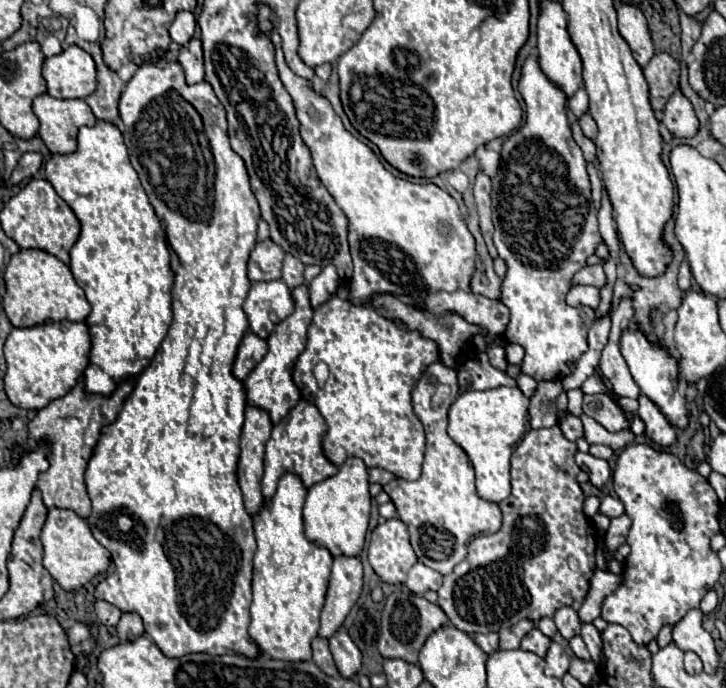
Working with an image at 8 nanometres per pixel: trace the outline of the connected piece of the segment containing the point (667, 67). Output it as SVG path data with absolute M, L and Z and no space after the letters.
M656 54L644 66L644 78L650 86L650 104L654 110L664 110L668 98L678 90L680 64L670 54Z

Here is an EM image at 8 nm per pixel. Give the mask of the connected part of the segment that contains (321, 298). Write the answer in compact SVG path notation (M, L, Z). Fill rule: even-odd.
M332 264L324 266L322 272L310 282L312 308L318 308L320 304L324 304L338 290L338 284L340 284L340 278L336 274L336 268Z

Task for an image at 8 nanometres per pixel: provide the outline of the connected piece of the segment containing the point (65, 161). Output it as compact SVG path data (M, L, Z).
M98 120L94 126L84 126L78 132L78 148L72 154L52 154L46 162L46 180L54 186L60 198L68 202L80 220L80 236L70 248L70 270L76 284L84 288L92 312L86 320L90 328L90 362L84 370L86 390L112 394L118 382L138 376L152 360L160 342L164 340L172 322L172 282L174 272L170 268L170 248L162 230L162 224L140 184L136 170L130 164L128 150L122 140L122 132L106 120Z

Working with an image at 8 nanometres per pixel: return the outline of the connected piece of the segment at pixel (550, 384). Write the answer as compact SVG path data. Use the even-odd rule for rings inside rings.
M558 380L540 382L536 394L530 398L530 424L532 428L550 428L556 424L558 408L556 408L556 396L562 392L562 384Z

